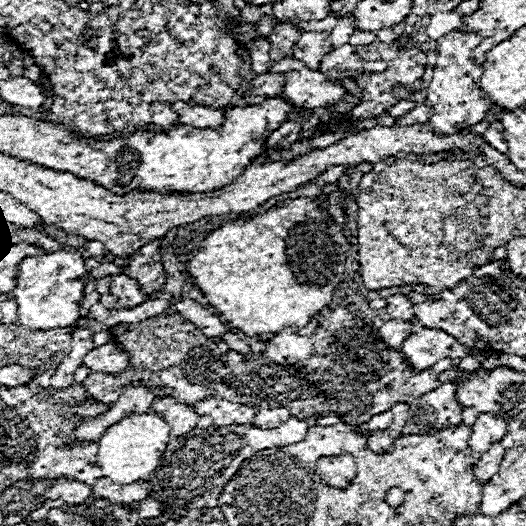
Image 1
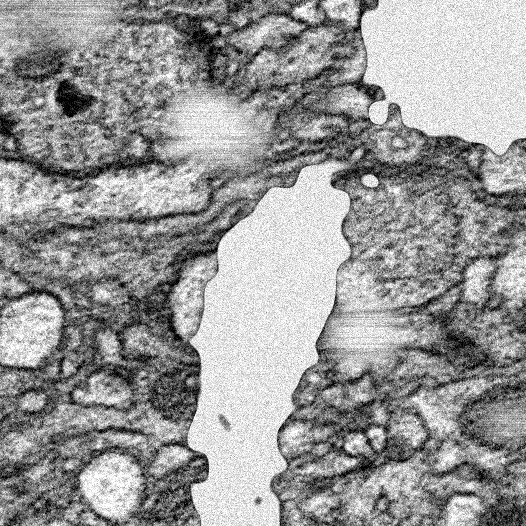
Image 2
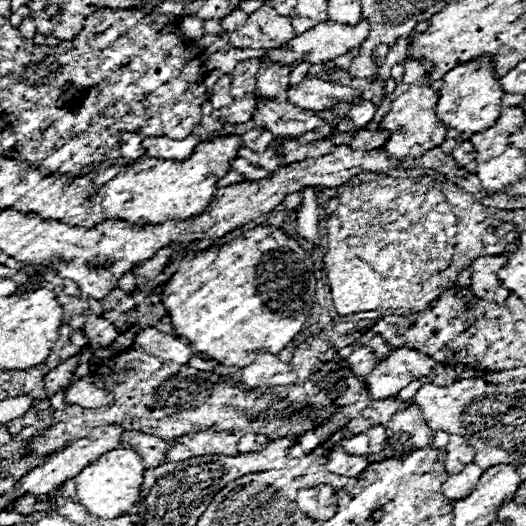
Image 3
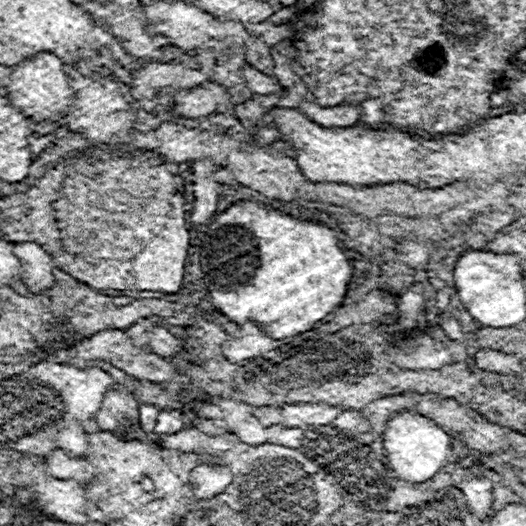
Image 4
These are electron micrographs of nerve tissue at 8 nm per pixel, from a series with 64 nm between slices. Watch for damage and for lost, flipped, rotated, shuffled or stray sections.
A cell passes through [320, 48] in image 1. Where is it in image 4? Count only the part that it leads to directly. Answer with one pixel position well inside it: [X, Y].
[229, 70]

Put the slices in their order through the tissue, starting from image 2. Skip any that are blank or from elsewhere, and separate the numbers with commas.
2, 4, 3, 1

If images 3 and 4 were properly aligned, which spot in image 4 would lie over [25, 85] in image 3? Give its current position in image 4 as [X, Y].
[477, 44]

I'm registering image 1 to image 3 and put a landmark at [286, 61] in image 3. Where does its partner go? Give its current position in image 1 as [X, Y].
[325, 34]

